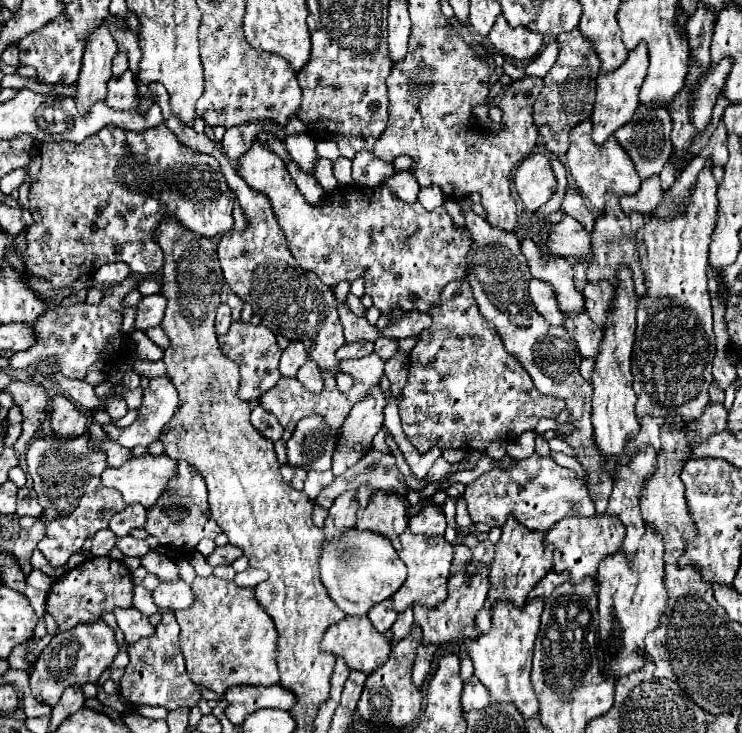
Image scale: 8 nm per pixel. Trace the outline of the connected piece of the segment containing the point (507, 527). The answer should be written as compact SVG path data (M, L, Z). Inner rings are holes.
M508 517L508 521L502 527L502 537L496 543L496 553L492 559L488 599L476 617L476 625L480 627L480 631L490 629L490 607L494 601L508 599L518 607L526 603L526 597L532 591L532 587L552 569L552 553L554 553L554 547L544 545L542 531L530 531L528 527L522 527L522 523L518 523L514 517Z

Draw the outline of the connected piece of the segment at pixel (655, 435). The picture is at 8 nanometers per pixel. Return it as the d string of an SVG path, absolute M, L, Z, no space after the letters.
M650 415L642 417L642 419L640 419L642 429L640 429L638 437L634 439L634 441L636 441L636 447L642 449L642 447L646 447L646 445L654 445L654 449L658 451L658 449L660 449L660 429L662 429L662 423L664 423L662 419L654 419L654 417L650 417Z

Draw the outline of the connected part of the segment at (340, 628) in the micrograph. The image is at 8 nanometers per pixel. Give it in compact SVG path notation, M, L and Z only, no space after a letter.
M344 617L342 621L330 625L324 639L320 641L320 647L336 657L342 657L350 669L362 671L366 675L372 675L390 657L388 639L382 633L374 631L374 627L370 627L370 621L366 617Z

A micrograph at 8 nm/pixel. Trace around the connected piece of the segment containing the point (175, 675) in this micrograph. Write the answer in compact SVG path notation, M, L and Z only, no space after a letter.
M172 611L162 613L162 621L156 627L156 633L152 637L140 639L138 643L132 643L128 647L130 663L120 679L120 695L134 707L138 705L150 705L150 707L166 707L168 711L174 711L178 707L196 707L200 693L198 685L188 677L184 667L184 657L178 641L180 627L176 623L176 617Z

